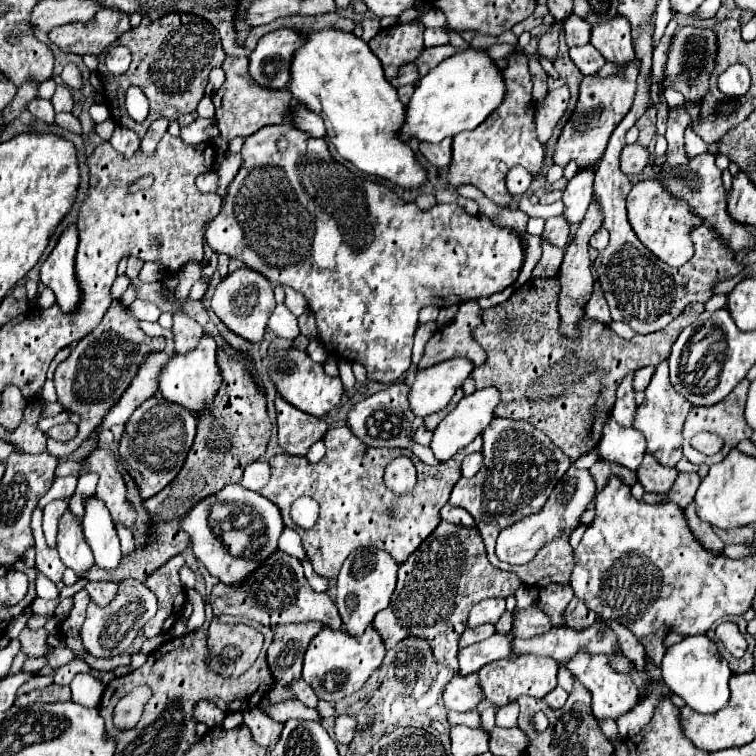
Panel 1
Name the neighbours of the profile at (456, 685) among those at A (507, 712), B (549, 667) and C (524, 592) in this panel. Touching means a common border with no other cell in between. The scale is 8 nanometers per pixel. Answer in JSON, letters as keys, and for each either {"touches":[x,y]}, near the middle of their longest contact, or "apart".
{"A":"apart","B":{"touches":[480,686]},"C":"apart"}

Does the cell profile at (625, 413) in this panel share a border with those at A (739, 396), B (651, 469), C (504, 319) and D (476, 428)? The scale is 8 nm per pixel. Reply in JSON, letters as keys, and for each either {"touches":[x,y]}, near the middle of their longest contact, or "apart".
{"A":"apart","B":"apart","C":{"touches":[616,391]},"D":"apart"}

